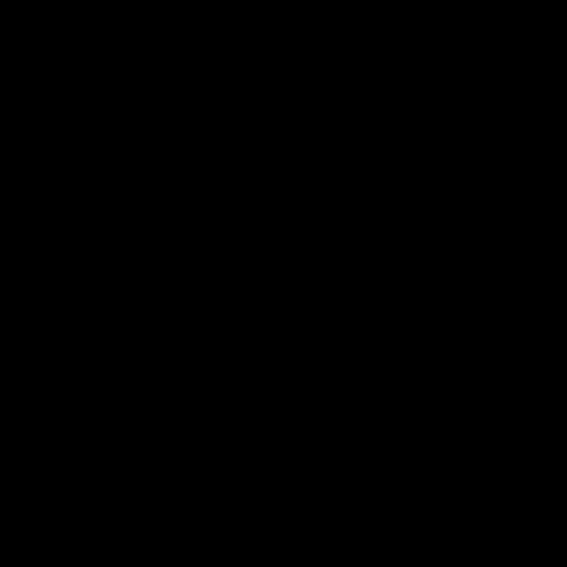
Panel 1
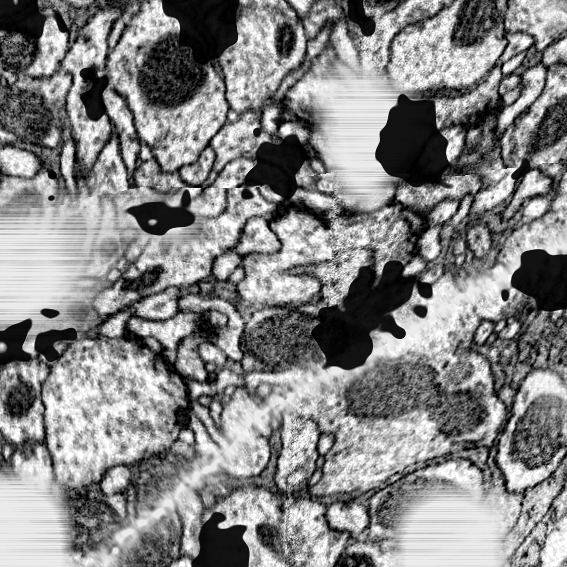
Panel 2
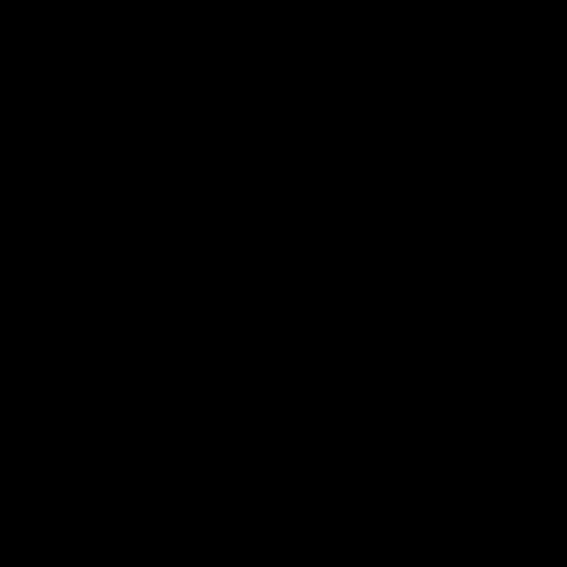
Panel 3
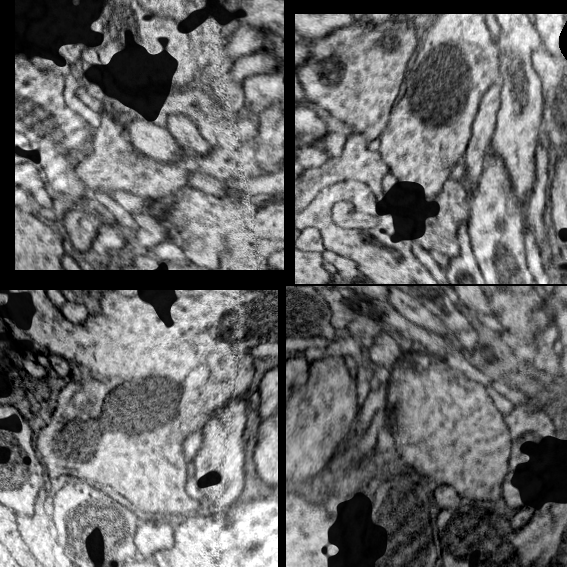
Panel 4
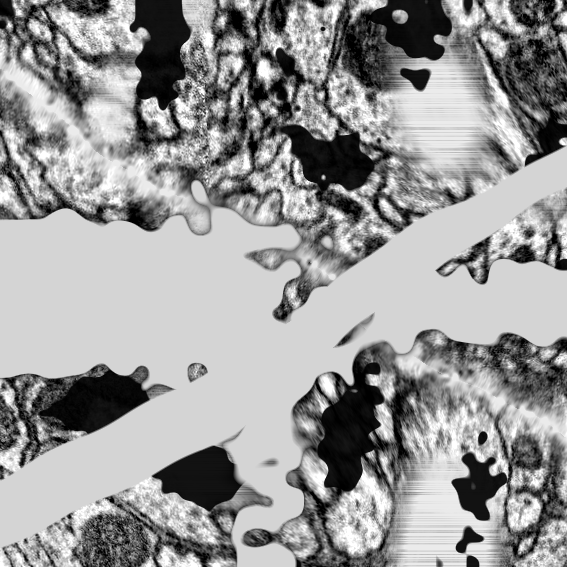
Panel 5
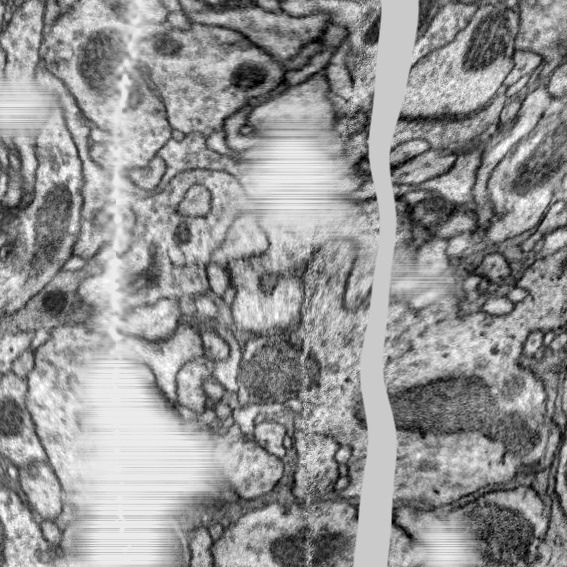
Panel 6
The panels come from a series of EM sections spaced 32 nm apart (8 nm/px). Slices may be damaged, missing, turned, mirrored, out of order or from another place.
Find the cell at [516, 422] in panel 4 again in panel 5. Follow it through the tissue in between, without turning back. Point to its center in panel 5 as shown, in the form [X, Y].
[527, 442]

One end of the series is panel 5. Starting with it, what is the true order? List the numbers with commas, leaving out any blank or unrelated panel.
5, 4, 2, 6

